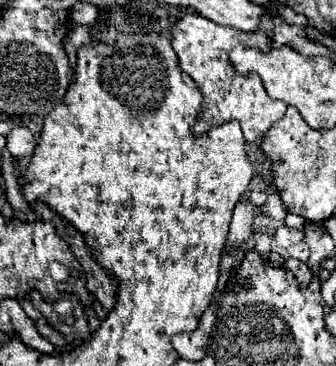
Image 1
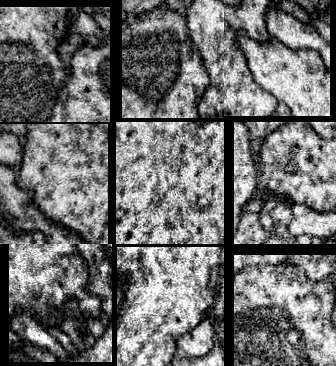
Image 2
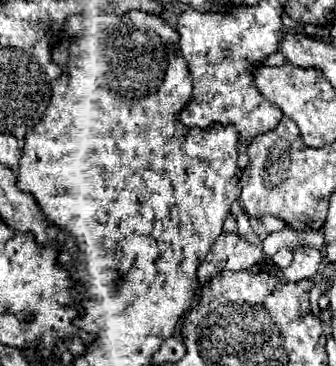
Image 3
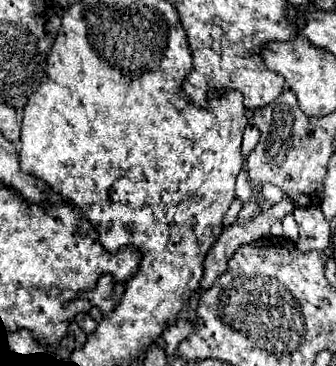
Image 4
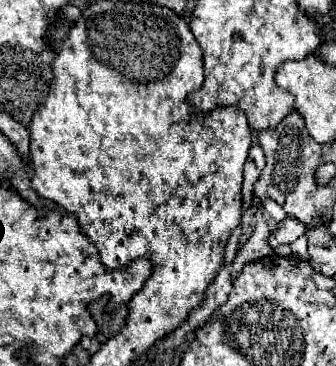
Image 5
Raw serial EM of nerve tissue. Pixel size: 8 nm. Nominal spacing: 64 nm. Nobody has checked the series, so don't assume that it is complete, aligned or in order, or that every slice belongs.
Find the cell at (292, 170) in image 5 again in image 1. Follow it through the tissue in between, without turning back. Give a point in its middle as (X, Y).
(308, 169)

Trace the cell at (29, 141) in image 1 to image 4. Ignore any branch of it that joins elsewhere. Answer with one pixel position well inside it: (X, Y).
(5, 118)

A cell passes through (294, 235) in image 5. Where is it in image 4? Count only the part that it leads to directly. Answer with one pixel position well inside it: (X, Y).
(251, 224)

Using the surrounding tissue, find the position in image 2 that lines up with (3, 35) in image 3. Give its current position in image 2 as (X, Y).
(5, 31)

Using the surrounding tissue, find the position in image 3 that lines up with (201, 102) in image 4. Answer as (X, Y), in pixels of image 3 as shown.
(195, 127)

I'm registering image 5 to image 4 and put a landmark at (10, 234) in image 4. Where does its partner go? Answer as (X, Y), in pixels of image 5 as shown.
(13, 248)

